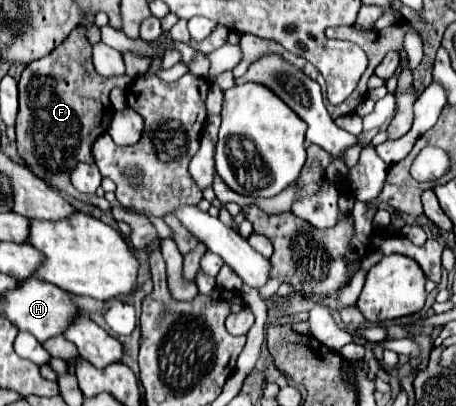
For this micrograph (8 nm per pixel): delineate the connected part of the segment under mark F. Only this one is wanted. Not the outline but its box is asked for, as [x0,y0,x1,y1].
[16,27,130,213]

